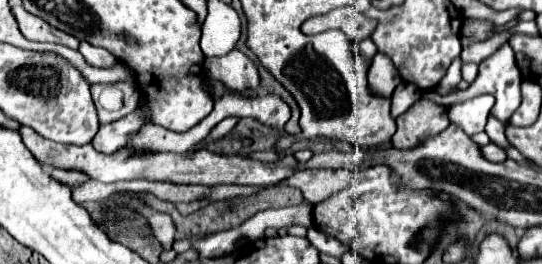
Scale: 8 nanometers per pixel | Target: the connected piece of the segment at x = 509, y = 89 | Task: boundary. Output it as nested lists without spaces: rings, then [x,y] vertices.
[[[505,43],[501,49],[497,49],[491,57],[487,57],[485,61],[479,63],[479,75],[477,79],[465,89],[465,91],[457,91],[457,93],[449,93],[449,95],[439,95],[435,89],[433,91],[423,91],[421,99],[429,99],[433,103],[439,103],[443,107],[451,107],[455,103],[459,103],[461,99],[469,99],[469,97],[477,97],[477,95],[483,95],[483,93],[493,93],[495,95],[495,107],[493,107],[493,115],[507,123],[507,119],[513,115],[515,111],[515,99],[519,99],[521,95],[521,73],[517,69],[517,61],[515,61],[515,53],[513,49],[509,47],[509,43]]]

